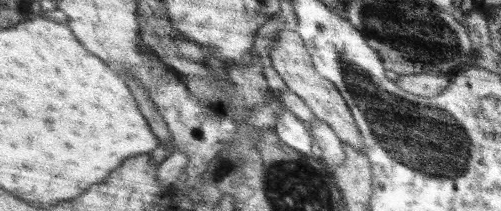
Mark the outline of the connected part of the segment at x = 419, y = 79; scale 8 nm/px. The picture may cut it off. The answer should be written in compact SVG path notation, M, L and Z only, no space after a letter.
M406 74L393 76L397 87L416 96L435 97L443 92L455 74Z

